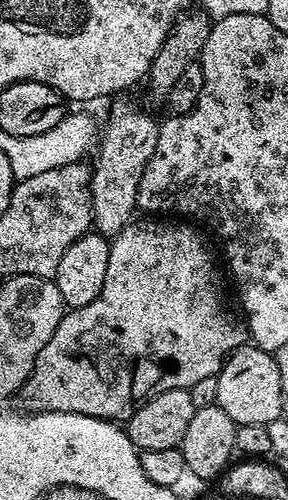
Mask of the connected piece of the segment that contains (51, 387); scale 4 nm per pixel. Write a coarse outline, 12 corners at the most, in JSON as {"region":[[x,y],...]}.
{"region":[[196,226],[112,236],[19,400],[121,421],[247,339]]}

